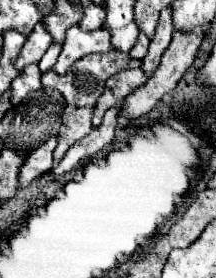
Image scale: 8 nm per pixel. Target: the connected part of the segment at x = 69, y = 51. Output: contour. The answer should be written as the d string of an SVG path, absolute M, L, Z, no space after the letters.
M73 25L67 29L67 39L55 63L55 71L63 75L77 59L91 53L107 53L111 49L115 47L111 47L111 35L107 33L107 27L101 27L99 31L83 31L79 25Z

